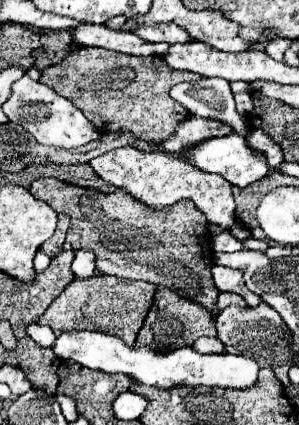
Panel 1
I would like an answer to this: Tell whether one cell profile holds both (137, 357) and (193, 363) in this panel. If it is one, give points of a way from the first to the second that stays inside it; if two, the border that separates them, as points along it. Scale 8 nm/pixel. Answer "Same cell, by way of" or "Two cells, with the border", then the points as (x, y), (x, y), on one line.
Same cell, by way of (165, 364)

